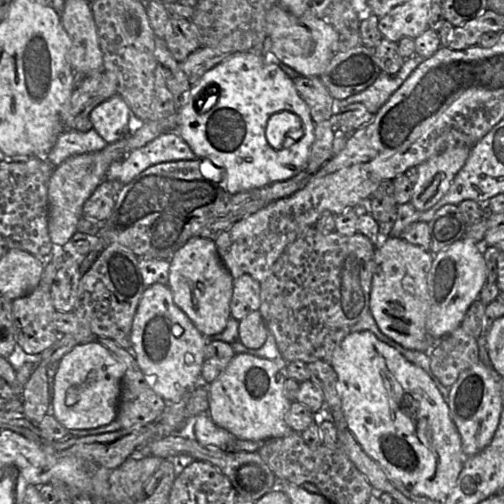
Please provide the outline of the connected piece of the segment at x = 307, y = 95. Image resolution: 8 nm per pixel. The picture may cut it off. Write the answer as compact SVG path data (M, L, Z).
M299 75L294 84L310 107L310 113L315 124L330 119L333 114L335 99L331 96L319 77Z

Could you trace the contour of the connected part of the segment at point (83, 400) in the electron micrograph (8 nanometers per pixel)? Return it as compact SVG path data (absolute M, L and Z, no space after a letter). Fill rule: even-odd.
M97 341L77 344L59 361L54 379L55 418L69 430L92 429L117 419L125 365Z

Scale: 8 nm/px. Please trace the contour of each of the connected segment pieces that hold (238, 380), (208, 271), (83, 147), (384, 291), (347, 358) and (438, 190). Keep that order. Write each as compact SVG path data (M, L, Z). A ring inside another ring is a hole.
M246 353L235 354L219 376L208 384L211 420L239 440L265 442L293 433L285 421L291 402L283 395L284 382L283 371L272 361Z
M194 236L181 246L170 259L167 286L173 301L206 336L219 334L226 327L234 278L221 261L215 240Z
M93 128L87 132L66 129L58 137L46 159L56 168L73 155L99 151L106 145L108 143Z
M388 237L374 252L369 308L380 330L401 346L429 353L440 339L434 339L427 331L426 320L429 313L429 271L433 255L420 246L397 237Z
M368 330L349 333L335 349L331 366L337 374L337 391L341 398L342 409L348 427L364 452L380 465L392 481L401 484L415 495L427 496L443 503L455 487L459 474L463 469L464 462L468 456L465 455L462 450L461 437L451 418L448 403L443 398L431 377L422 368L409 362L395 348L382 342Z
M467 145L455 146L416 166L418 177L413 184L410 202L417 210L430 209L447 193L470 150L471 147Z

